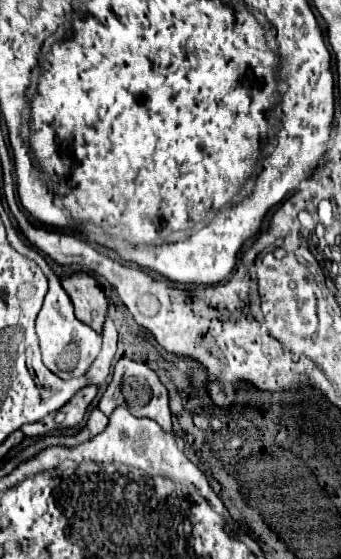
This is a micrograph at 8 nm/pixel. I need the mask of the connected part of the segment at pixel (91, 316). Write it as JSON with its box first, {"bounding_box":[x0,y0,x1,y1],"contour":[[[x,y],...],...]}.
{"bounding_box":[61,272,107,332],"contour":[[[75,272],[71,276],[65,276],[61,284],[75,306],[75,316],[81,322],[89,324],[93,330],[101,332],[107,312],[107,298],[97,278],[87,272]]]}

